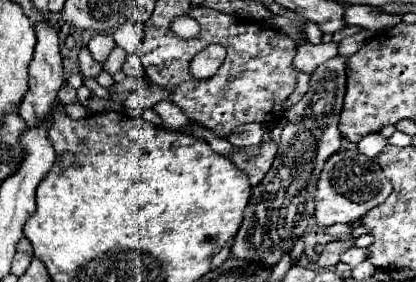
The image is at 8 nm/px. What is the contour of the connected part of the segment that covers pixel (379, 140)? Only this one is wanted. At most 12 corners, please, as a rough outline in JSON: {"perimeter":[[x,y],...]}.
{"perimeter":[[381,132],[357,142],[357,150],[367,158],[385,148],[387,136]]}

